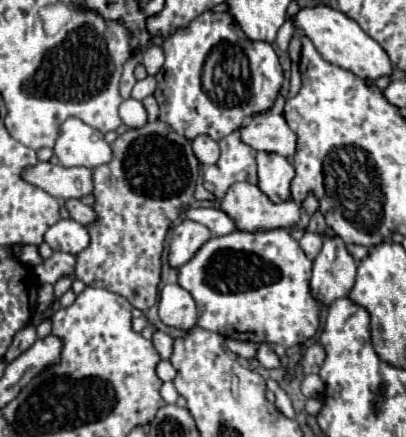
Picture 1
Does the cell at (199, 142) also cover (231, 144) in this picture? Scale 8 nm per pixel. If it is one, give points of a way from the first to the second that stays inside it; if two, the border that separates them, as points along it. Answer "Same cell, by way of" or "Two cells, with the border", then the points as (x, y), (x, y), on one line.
Two cells, with the border (201, 167), (214, 165), (214, 163), (218, 162), (220, 156), (219, 142)

